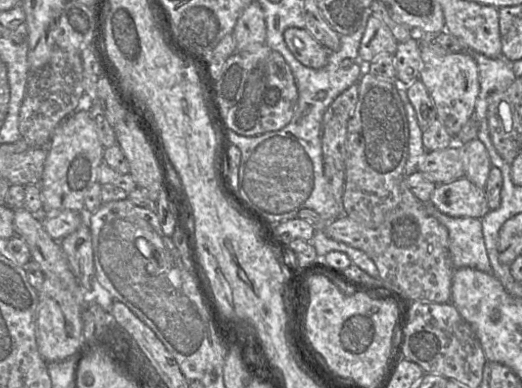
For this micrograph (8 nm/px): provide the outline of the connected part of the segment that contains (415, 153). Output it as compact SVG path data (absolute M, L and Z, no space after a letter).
M397 84L401 100L406 110L409 126L409 154L404 167L405 177L417 171L419 163L421 162L422 158L427 152L422 143L423 130L420 128L418 124L415 110L412 104L409 102L406 94L407 86L408 85Z

